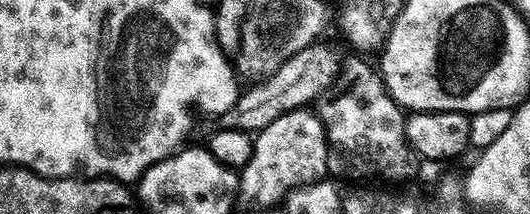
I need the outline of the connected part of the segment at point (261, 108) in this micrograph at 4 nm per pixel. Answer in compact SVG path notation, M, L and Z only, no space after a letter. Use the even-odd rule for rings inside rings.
M324 42L310 44L305 50L293 54L281 70L274 72L269 79L254 83L251 88L242 93L239 101L217 117L217 124L220 128L239 128L242 132L258 133L259 129L269 126L281 114L291 112L294 108L307 108L312 102L320 99L323 88L323 76L318 68L324 64L327 68L338 69L341 60L335 57L335 52ZM320 91L320 92L319 92Z

